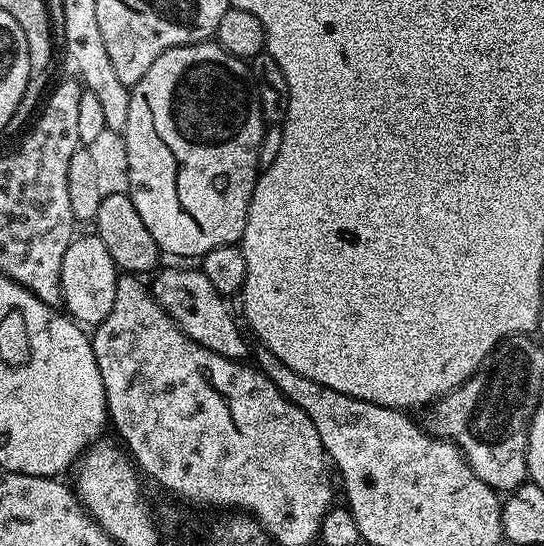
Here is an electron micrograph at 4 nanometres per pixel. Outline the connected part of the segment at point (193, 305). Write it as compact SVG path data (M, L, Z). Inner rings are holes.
M180 268L161 269L151 281L151 293L158 303L165 308L166 314L194 343L200 344L217 355L234 361L245 361L250 354L236 321L237 317L230 311L229 303L223 295L216 292L211 281L201 269L182 270Z

